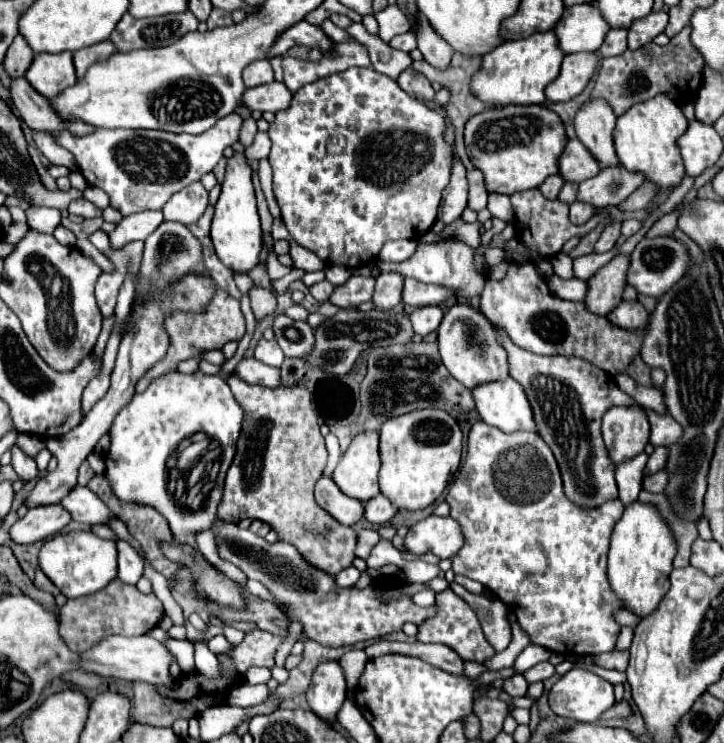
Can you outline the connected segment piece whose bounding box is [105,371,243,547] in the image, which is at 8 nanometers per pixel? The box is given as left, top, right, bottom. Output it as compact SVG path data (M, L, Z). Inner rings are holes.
M195 371L191 375L169 373L155 379L145 393L137 393L127 407L119 411L111 425L111 447L105 475L111 481L113 493L123 501L139 501L155 507L163 517L167 517L169 527L181 543L195 547L195 533L211 529L217 517L217 505L223 495L225 473L235 455L235 443L241 433L243 409L235 401L227 381L219 375L205 375ZM193 433L207 433L211 441L211 451L219 459L219 465L211 465L209 481L201 487L203 503L199 509L183 509L173 493L169 491L169 469L167 459L175 447Z

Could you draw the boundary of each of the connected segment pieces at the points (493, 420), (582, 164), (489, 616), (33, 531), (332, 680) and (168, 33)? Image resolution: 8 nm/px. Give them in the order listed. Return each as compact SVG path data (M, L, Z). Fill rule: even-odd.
M515 379L485 383L473 389L473 399L481 419L505 433L535 431L535 417L527 393Z
M511 105L503 109L485 109L473 115L465 125L465 145L473 165L485 173L487 191L505 195L539 187L557 171L565 181L573 183L581 183L601 171L577 137L567 143L561 117L543 105Z
M451 583L451 589L463 597L471 609L475 609L479 623L483 627L485 639L495 647L495 651L503 651L511 643L511 625L507 621L507 605L499 599L491 599L487 595L473 595L457 583Z
M41 505L29 509L25 517L21 517L11 527L11 539L15 543L35 543L43 541L59 531L63 531L71 521L71 513L63 509L63 505Z
M327 661L315 669L313 681L305 695L311 711L329 727L333 727L337 721L337 713L345 701L345 691L345 677L339 663Z
M187 9L183 13L171 13L151 19L135 19L129 13L121 17L111 33L111 41L119 53L145 47L163 47L181 39L185 33L195 31L197 17Z

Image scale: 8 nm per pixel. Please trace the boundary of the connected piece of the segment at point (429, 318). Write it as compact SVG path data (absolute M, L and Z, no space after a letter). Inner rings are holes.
M429 305L429 307L419 307L411 313L411 323L415 333L419 335L427 335L431 331L435 331L441 325L443 319L443 309L437 305Z

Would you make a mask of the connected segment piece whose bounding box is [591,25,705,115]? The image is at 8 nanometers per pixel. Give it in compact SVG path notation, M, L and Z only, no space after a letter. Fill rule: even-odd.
M687 25L665 47L657 43L647 43L635 51L627 49L623 55L603 59L591 97L607 99L615 115L621 115L631 105L655 97L657 93L669 93L679 105L683 105L687 101L693 101L701 87L703 65L703 57L699 57L699 51L691 45L691 25Z

